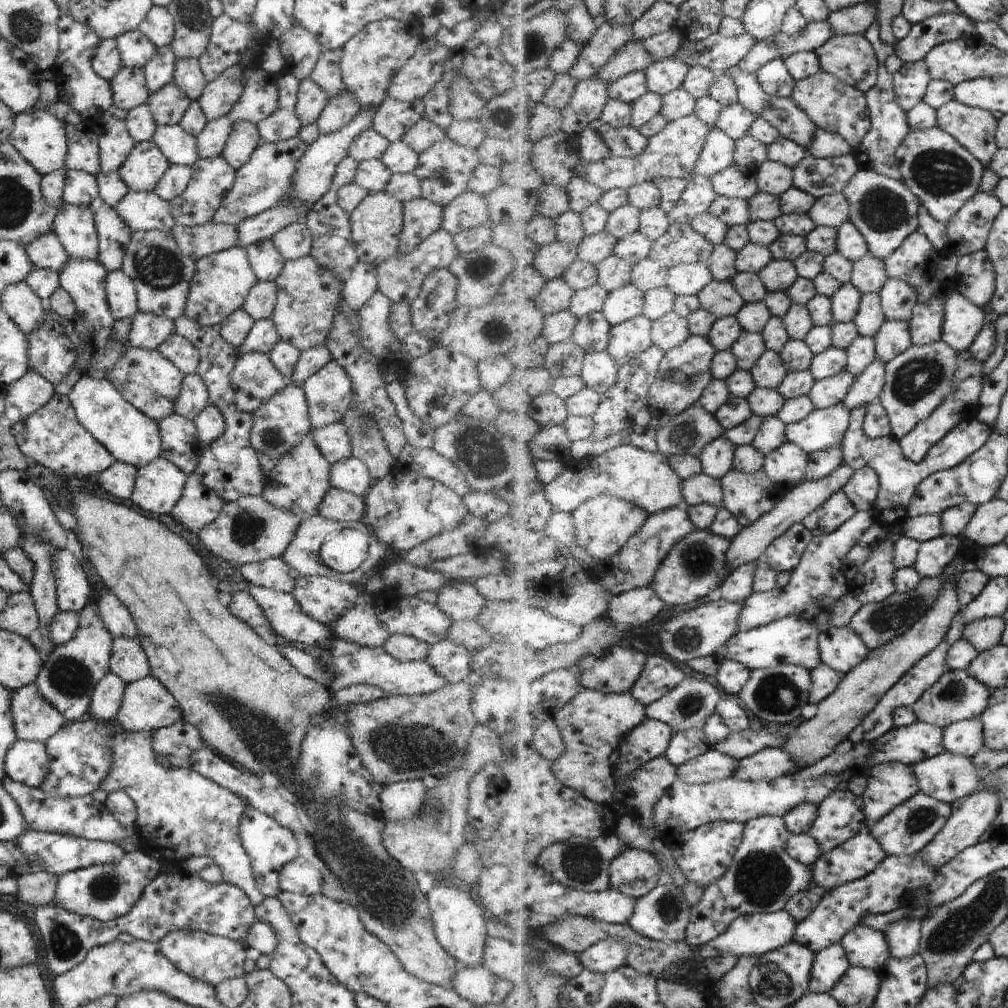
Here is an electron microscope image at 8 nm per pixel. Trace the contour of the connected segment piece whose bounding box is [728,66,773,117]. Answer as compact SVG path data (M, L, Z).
M739 66L731 68L728 73L734 77L740 88L740 102L762 117L773 96L764 90L758 75L746 72Z

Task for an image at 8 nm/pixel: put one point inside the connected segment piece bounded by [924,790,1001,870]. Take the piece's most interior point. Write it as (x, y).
(970, 822)

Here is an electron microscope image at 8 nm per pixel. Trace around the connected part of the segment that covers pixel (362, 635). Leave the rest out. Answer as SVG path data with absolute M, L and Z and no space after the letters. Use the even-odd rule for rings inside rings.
M362 601L348 609L330 629L334 638L367 647L381 647L391 635L378 620L376 607Z

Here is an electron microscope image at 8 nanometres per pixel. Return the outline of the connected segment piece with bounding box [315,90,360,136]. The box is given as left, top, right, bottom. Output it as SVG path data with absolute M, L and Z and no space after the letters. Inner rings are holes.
M348 90L339 97L330 99L315 122L319 131L318 136L330 134L345 127L360 112L359 108L356 97Z

